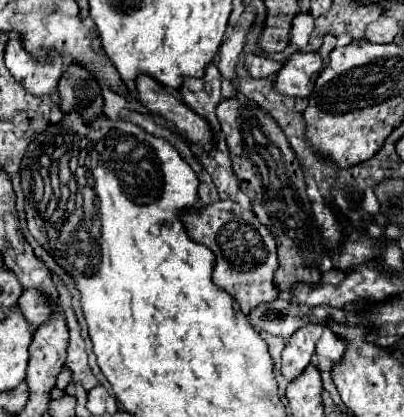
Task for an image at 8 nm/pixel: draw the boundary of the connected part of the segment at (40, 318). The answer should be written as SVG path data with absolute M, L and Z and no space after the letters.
M24 290L18 300L18 306L32 326L38 326L48 320L50 300L40 290Z

